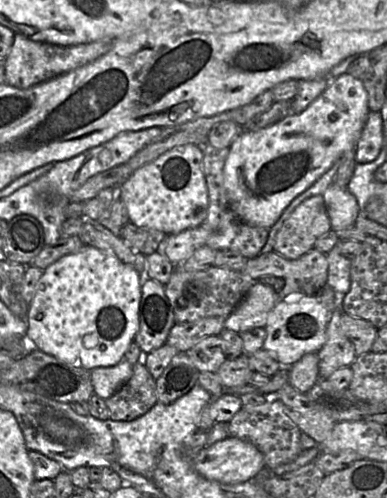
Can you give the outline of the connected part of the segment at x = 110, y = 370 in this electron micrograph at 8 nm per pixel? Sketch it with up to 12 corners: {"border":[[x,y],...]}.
{"border":[[133,365],[90,371],[94,394],[105,400],[128,382]]}

